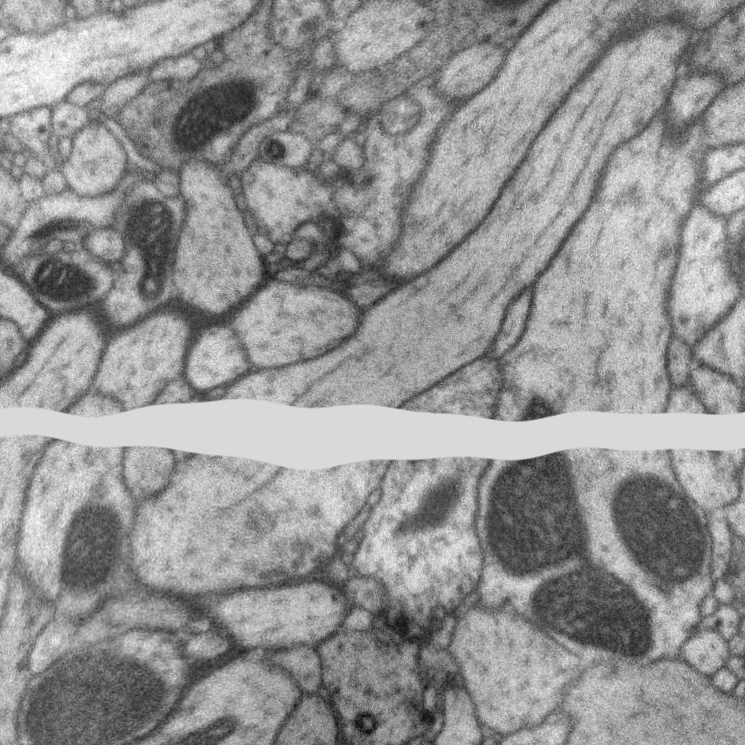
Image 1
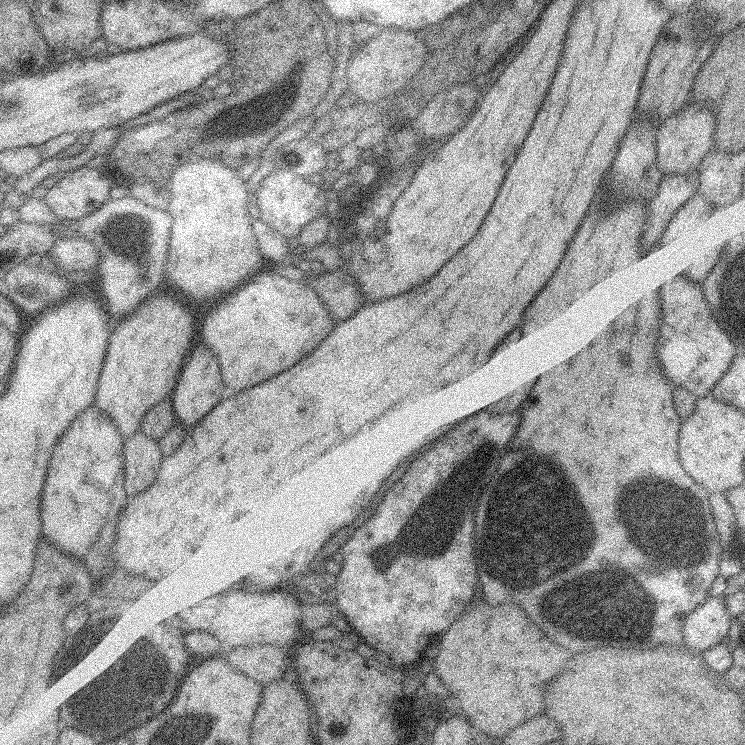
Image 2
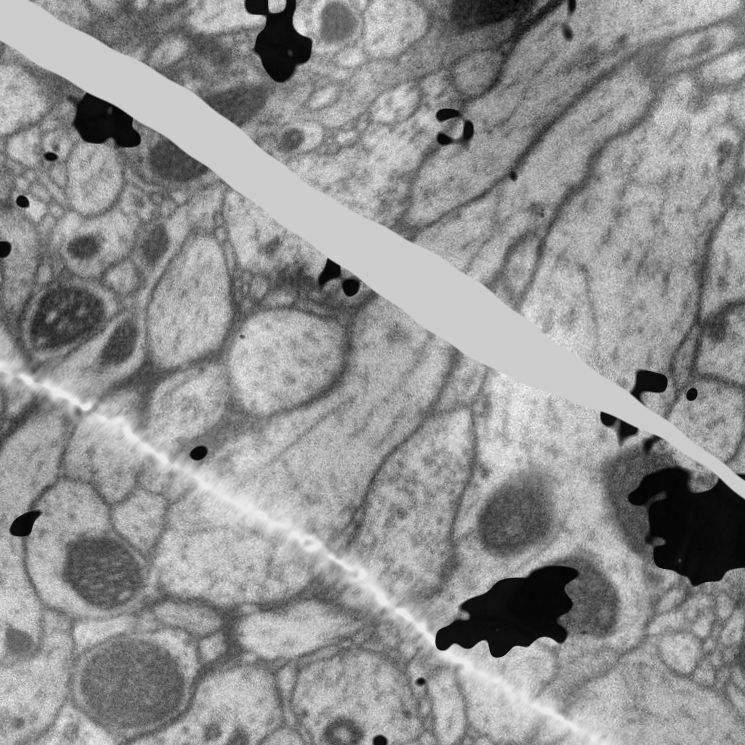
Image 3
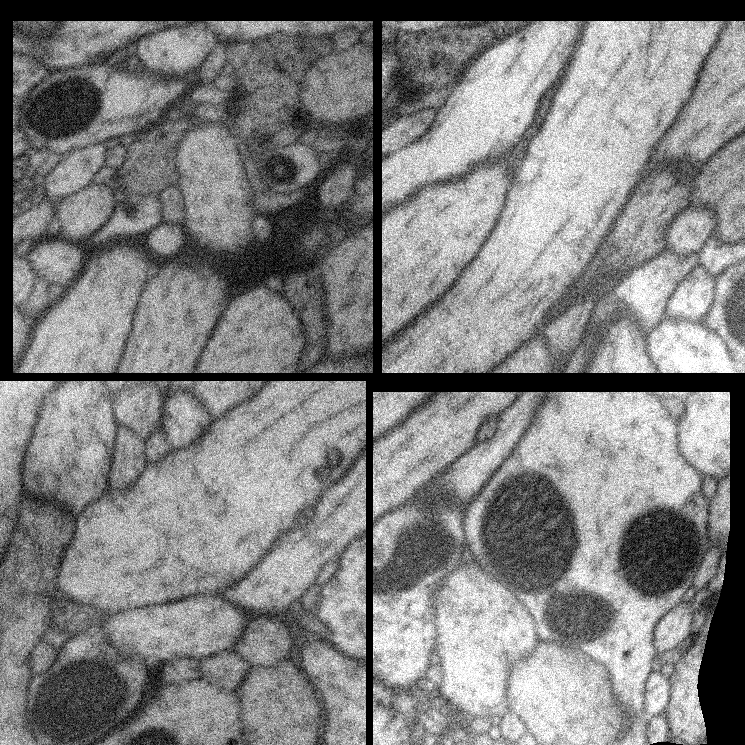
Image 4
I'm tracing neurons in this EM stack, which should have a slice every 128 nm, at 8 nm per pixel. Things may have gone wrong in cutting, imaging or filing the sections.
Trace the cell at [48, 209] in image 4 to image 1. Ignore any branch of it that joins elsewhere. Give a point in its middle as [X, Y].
[119, 94]

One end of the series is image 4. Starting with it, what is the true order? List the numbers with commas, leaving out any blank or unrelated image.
4, 2, 1, 3

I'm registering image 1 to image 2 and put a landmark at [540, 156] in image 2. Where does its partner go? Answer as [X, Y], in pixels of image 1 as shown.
[560, 129]

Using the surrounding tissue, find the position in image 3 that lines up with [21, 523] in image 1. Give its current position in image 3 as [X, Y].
[23, 560]

